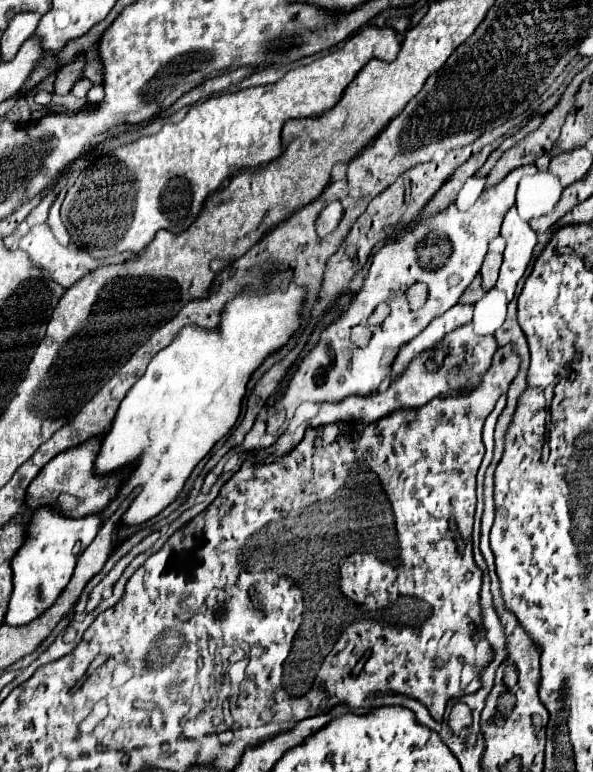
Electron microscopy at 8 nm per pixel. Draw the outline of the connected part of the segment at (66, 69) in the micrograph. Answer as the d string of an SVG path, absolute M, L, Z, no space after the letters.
M79 54L71 64L63 66L55 78L55 94L59 94L59 96L69 94L71 88L75 86L75 82L83 78L83 74L81 74L83 68L85 68L85 54Z

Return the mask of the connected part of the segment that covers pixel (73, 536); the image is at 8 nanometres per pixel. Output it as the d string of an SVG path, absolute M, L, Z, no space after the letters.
M41 506L33 512L29 536L23 548L11 562L13 568L13 596L5 614L5 624L21 626L41 616L69 584L79 554L95 540L103 518L99 514L83 518L67 518L55 506Z

